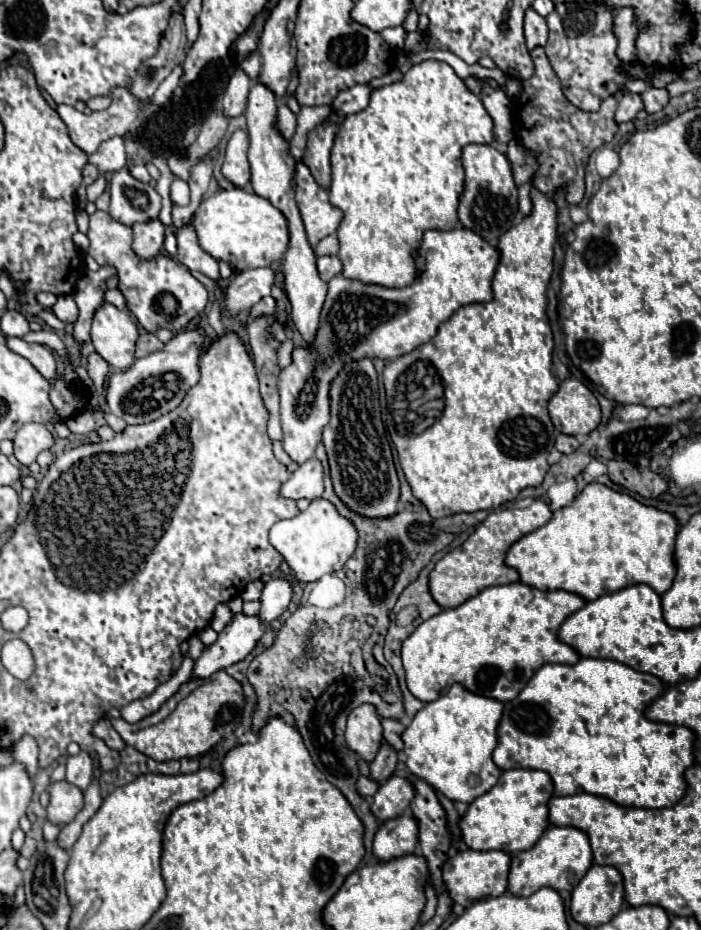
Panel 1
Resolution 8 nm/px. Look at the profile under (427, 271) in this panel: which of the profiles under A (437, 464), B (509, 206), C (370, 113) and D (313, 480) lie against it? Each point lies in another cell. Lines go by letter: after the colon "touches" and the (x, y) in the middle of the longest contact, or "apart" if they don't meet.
A: touches (457, 309)
B: touches (478, 234)
C: touches (415, 262)
D: touches (306, 460)

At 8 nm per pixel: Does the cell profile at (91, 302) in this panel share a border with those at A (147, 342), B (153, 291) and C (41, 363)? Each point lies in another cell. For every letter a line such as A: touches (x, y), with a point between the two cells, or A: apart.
A: apart
B: touches (115, 270)
C: apart

